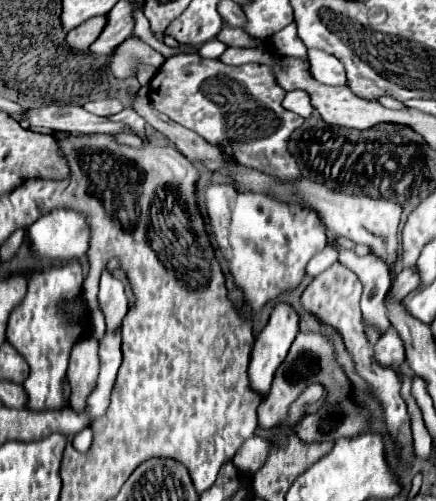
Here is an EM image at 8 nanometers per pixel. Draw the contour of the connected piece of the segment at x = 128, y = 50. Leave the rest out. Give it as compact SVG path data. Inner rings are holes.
M129 37L125 43L121 43L121 47L115 49L111 69L113 69L115 77L127 79L127 77L135 75L135 63L153 65L159 69L164 62L165 59L159 51L141 43L139 37Z

